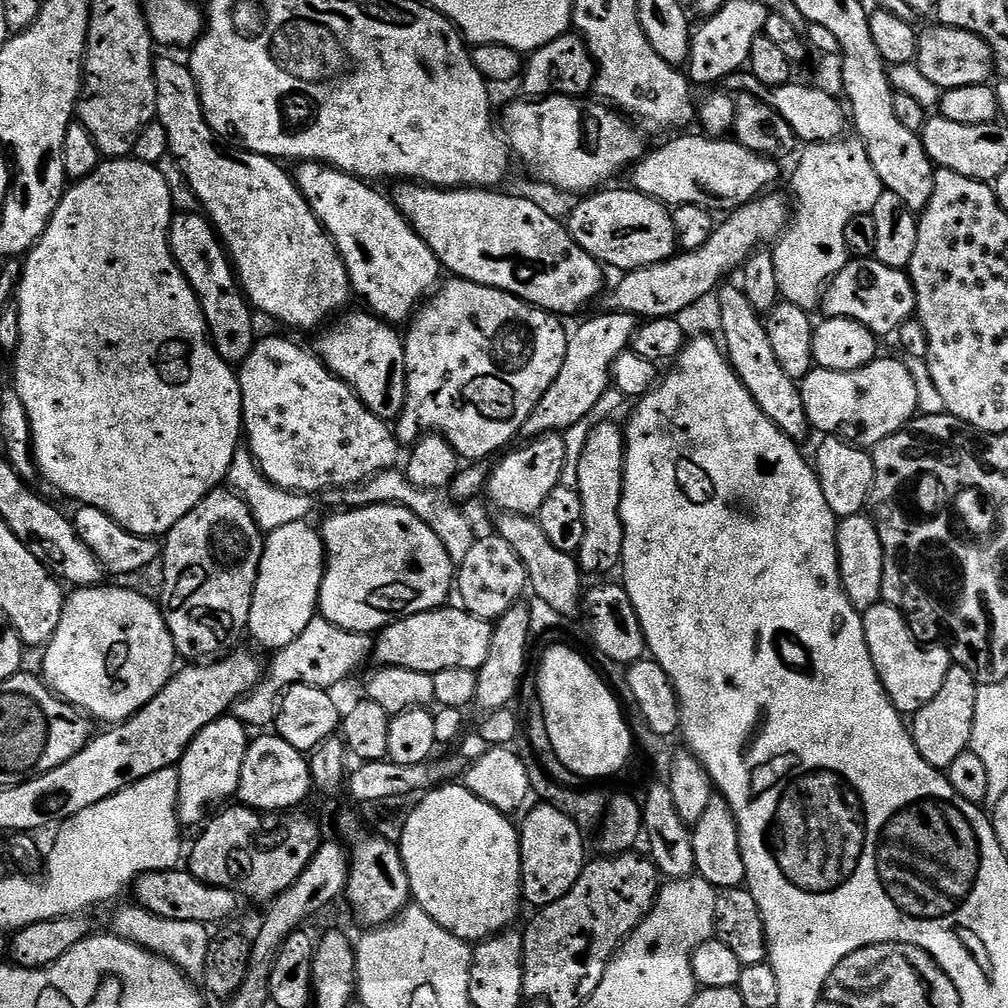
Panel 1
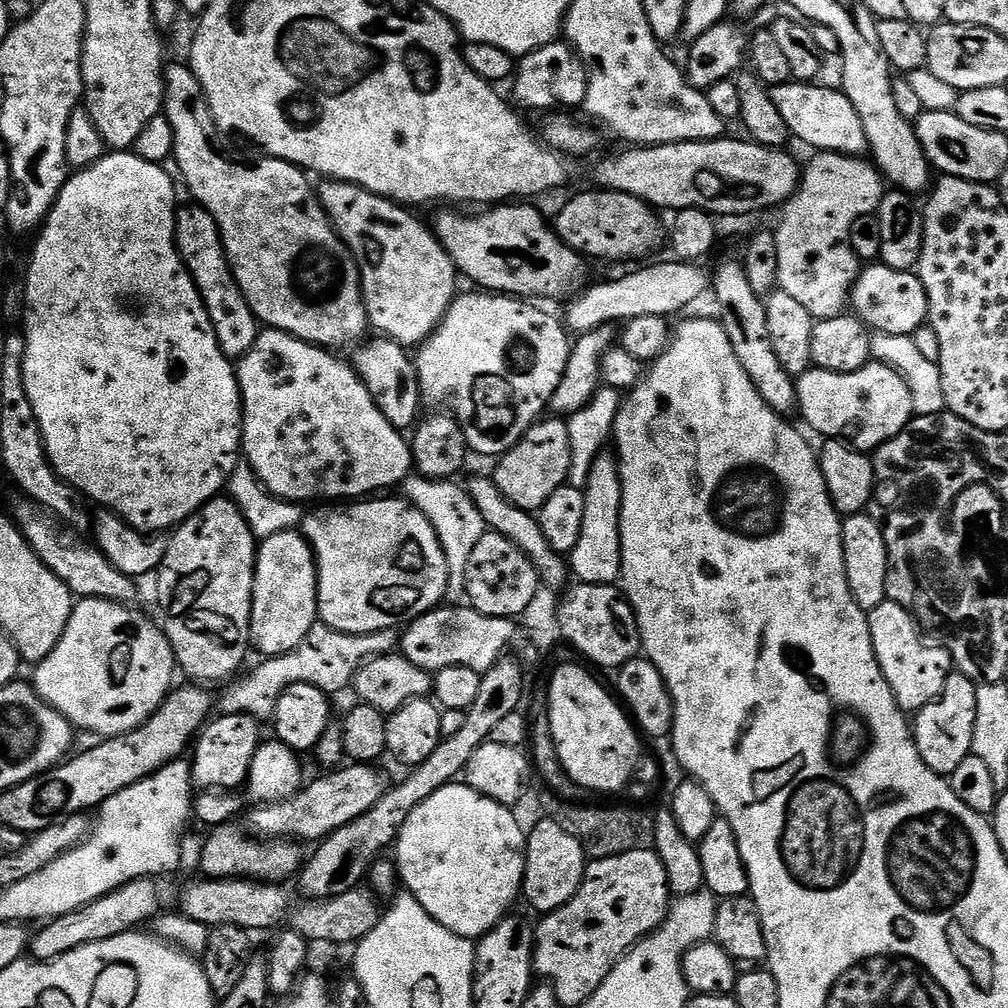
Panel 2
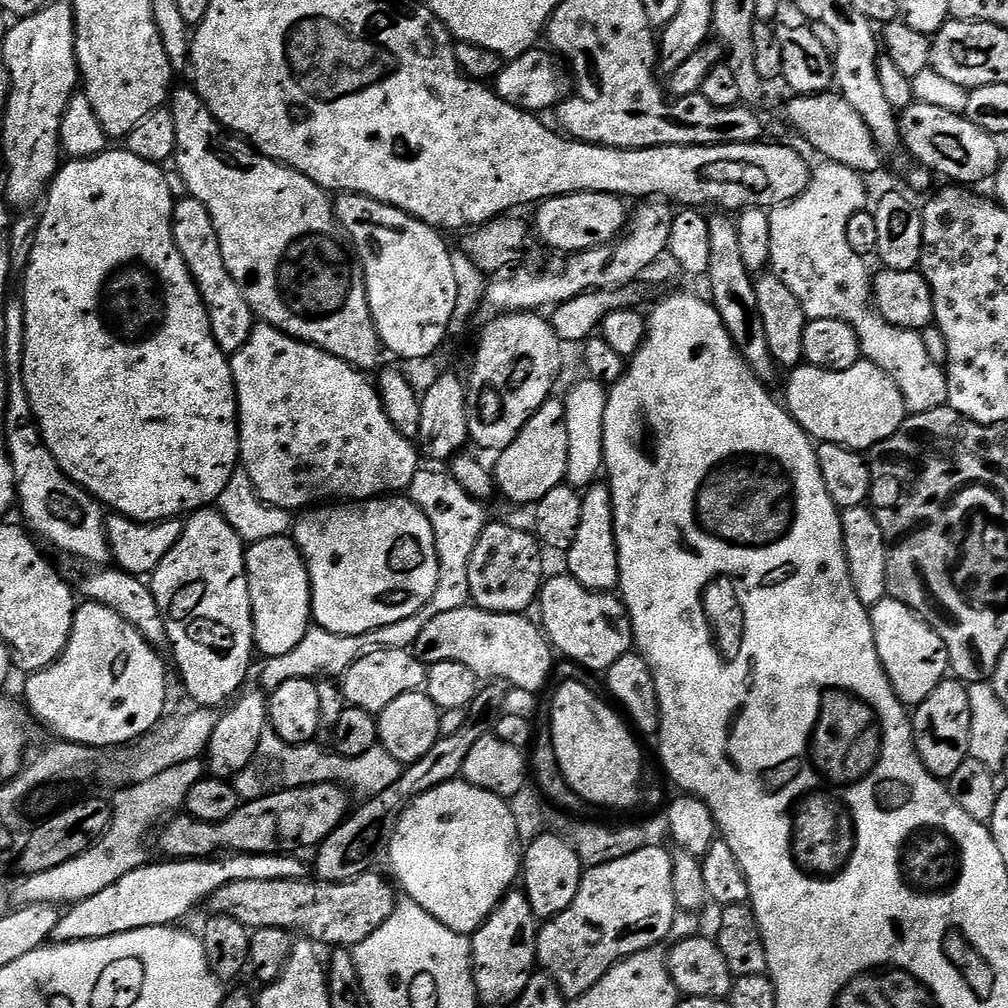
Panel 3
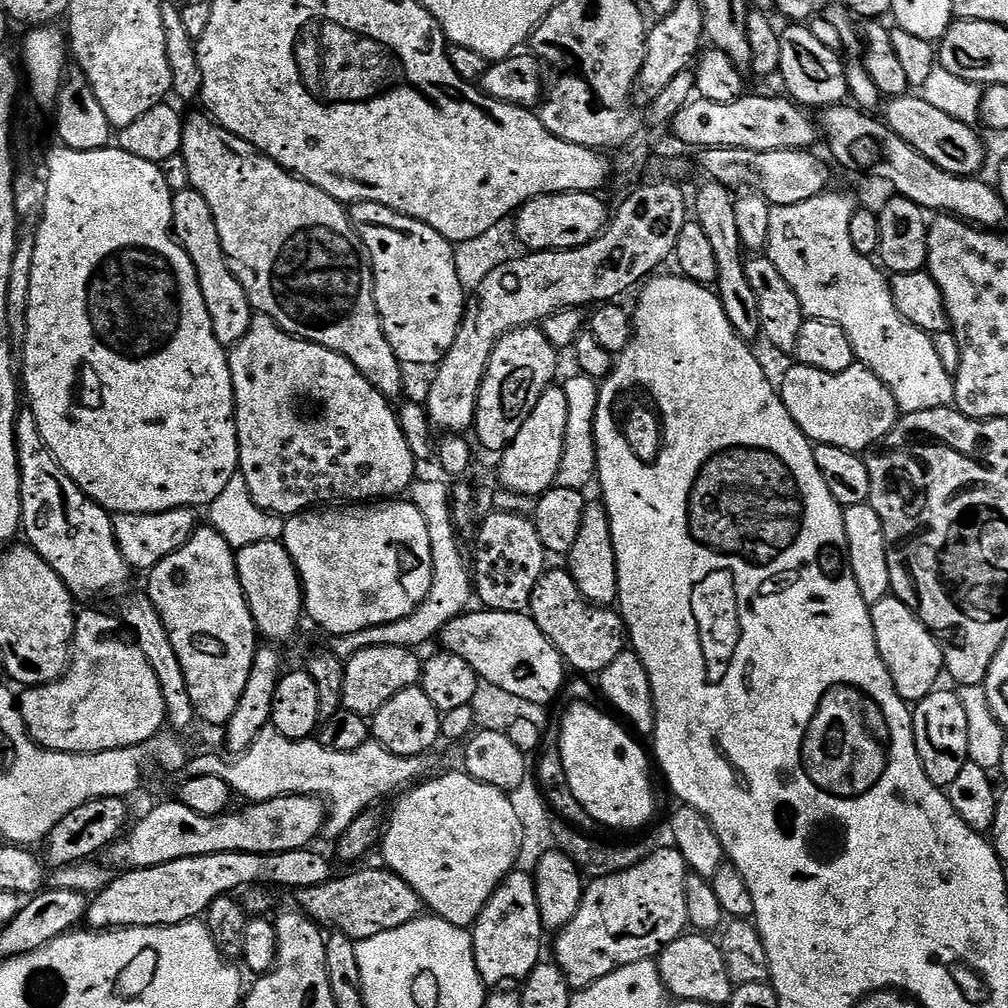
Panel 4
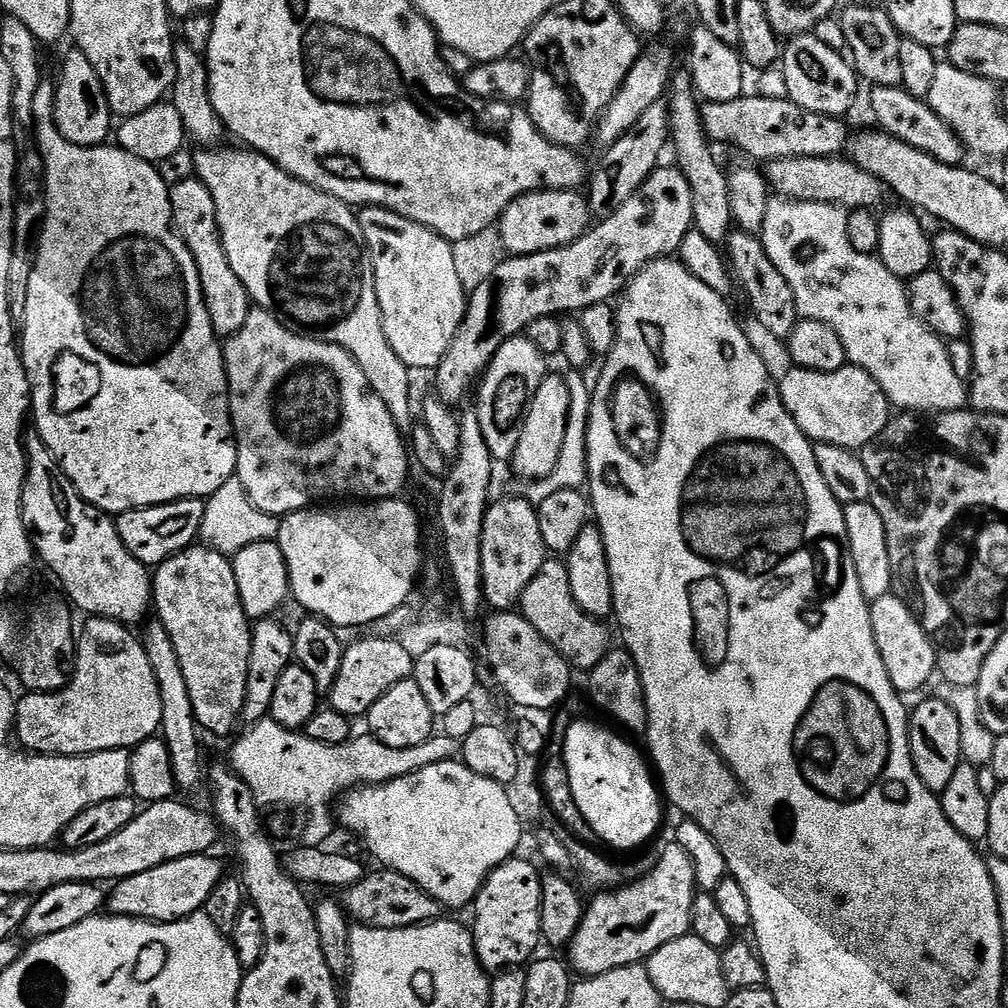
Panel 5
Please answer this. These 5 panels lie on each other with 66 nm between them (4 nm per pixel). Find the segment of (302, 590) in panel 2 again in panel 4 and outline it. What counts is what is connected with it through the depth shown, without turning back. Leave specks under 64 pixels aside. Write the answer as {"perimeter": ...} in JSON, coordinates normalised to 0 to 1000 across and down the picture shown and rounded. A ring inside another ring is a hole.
{"perimeter":[[[269,536],[268,538],[254,538],[250,542],[239,544],[235,547],[234,551],[234,564],[237,566],[237,576],[240,577],[240,583],[242,587],[242,592],[244,592],[246,600],[248,601],[249,611],[253,615],[255,628],[262,634],[262,632],[268,634],[265,636],[274,637],[270,635],[284,635],[286,634],[294,625],[296,617],[299,615],[302,609],[301,606],[301,579],[298,578],[298,571],[295,569],[294,560],[287,552],[287,548],[284,546],[282,540],[279,537]]]}

